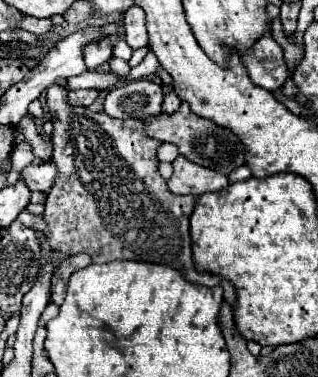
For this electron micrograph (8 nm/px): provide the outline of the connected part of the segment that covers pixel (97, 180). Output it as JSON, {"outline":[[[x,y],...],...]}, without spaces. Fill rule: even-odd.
{"outline":[[[49,86],[47,106],[53,114],[53,164],[57,166],[55,184],[47,196],[45,220],[47,240],[53,250],[67,256],[85,252],[95,264],[113,260],[137,260],[157,262],[179,270],[189,282],[201,286],[219,286],[221,278],[201,274],[193,268],[189,218],[195,208],[195,196],[175,196],[169,192],[165,178],[159,174],[157,148],[161,146],[155,138],[151,140],[143,132],[143,122],[115,120],[105,112],[89,112],[87,108],[73,108],[67,104],[67,90],[63,86]]]}

